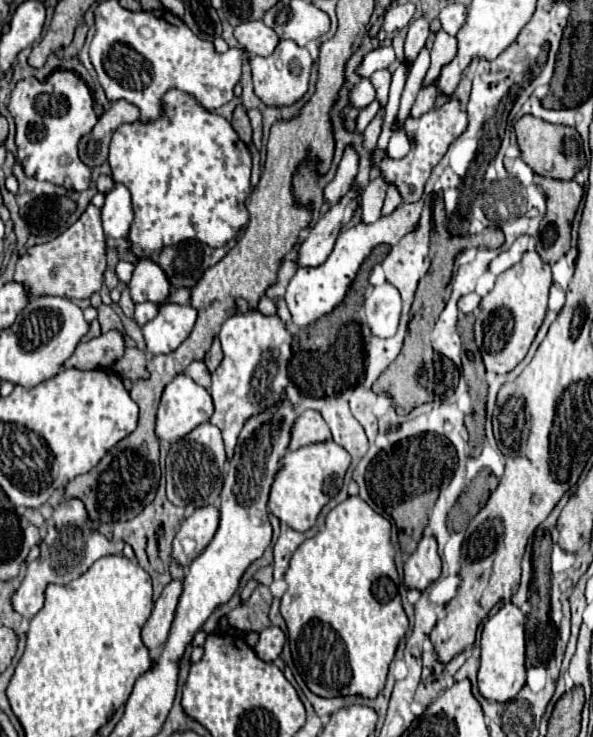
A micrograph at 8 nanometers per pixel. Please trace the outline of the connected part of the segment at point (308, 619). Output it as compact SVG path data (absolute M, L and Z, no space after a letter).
M348 496L328 512L324 530L296 548L284 580L288 590L282 596L280 614L288 626L294 664L308 688L322 698L350 694L376 698L384 688L388 664L396 654L398 642L408 630L408 616L398 594L400 578L390 544L390 522L376 514L360 496Z

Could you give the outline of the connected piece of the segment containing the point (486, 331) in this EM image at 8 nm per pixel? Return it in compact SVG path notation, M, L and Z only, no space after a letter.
M538 252L524 254L524 258L516 266L508 268L498 276L496 286L488 292L488 296L482 298L480 312L474 324L476 344L482 352L486 370L496 374L508 374L524 360L546 316L550 284L552 284L550 266L538 256Z

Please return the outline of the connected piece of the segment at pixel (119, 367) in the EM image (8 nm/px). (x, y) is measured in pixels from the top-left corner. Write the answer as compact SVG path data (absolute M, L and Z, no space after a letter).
M126 346L124 356L114 364L114 372L120 378L130 378L132 382L136 382L140 378L148 378L144 352L138 350L136 346Z

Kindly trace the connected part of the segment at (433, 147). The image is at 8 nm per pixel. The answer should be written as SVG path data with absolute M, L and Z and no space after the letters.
M450 96L448 102L444 102L440 108L432 108L426 114L422 114L420 118L414 118L414 116L408 114L408 118L402 124L396 118L394 124L392 124L392 132L396 132L400 128L406 132L406 136L410 140L410 152L400 160L394 160L394 158L390 158L386 154L384 160L378 164L378 168L380 168L382 178L388 184L396 186L396 190L402 196L402 202L412 204L412 202L420 200L420 196L424 192L424 184L430 178L432 168L442 160L448 146L468 128L468 112L466 112L466 108L460 104L460 100L456 96Z

